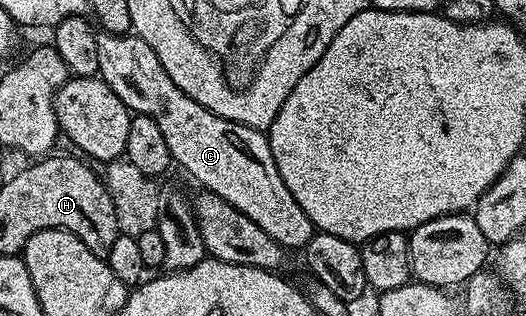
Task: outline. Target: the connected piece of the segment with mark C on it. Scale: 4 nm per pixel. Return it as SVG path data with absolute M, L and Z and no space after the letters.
M132 32L98 33L97 47L100 78L109 85L111 92L115 92L115 96L119 96L119 100L123 100L123 104L130 112L151 116L151 120L159 124L160 130L163 131L163 140L167 140L167 148L174 163L178 167L181 165L201 185L202 191L219 196L227 200L227 204L239 208L239 212L243 212L247 220L255 220L255 224L259 224L259 228L263 228L267 236L271 236L280 246L290 251L300 251L313 239L315 233L313 221L309 219L307 212L303 212L303 208L299 208L287 184L283 184L283 176L279 176L275 156L271 156L271 144L266 131L256 130L247 124L239 124L235 120L227 120L223 116L215 116L215 112L191 100L191 96L187 96L187 92L183 92L179 84L175 84L175 80L167 76L163 64L159 64L159 56L155 56L155 48L151 48L147 40L137 37Z

